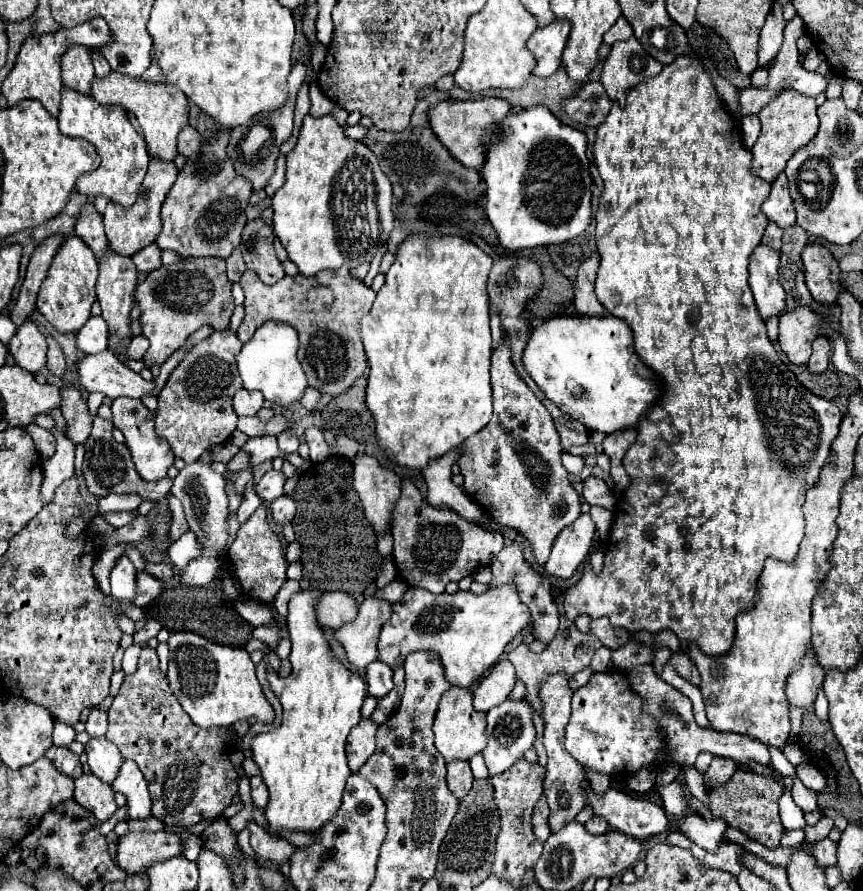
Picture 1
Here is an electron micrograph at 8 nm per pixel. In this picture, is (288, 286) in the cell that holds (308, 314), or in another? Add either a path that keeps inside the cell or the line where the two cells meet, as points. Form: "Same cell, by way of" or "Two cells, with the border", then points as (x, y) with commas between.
Same cell, by way of (291, 303)

